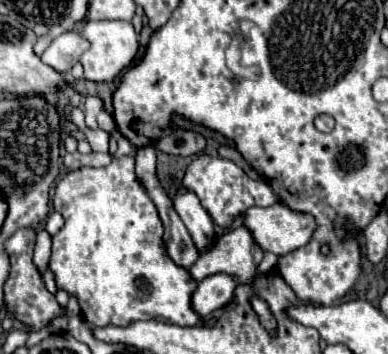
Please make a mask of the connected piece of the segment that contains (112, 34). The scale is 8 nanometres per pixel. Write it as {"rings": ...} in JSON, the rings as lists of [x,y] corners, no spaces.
{"rings":[[[88,21],[82,35],[90,41],[90,49],[80,57],[84,67],[84,77],[94,83],[112,83],[136,57],[138,53],[138,33],[128,21]]]}

